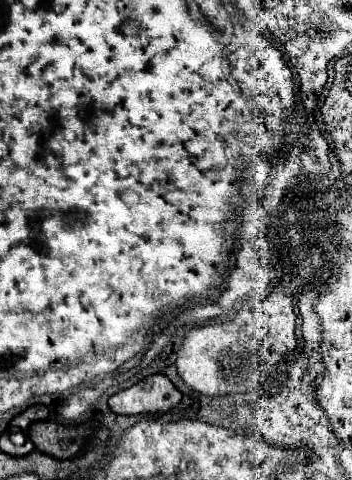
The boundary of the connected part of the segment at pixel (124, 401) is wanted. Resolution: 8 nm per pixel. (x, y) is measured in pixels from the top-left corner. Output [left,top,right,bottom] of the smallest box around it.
[108,373,182,415]

